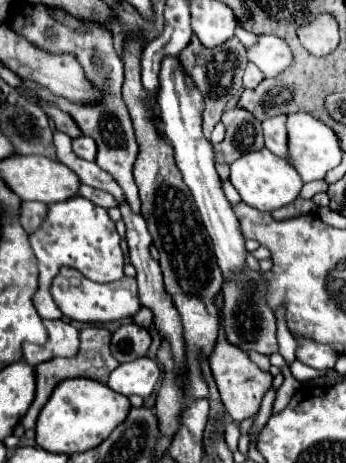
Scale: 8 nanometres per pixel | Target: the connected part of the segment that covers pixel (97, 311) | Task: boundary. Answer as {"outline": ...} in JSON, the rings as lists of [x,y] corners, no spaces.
{"outline":[[[61,268],[59,274],[53,278],[49,292],[51,292],[55,304],[59,306],[59,310],[67,318],[87,322],[87,324],[103,324],[109,320],[119,320],[125,316],[133,316],[139,310],[137,282],[135,282],[135,278],[129,278],[129,276],[123,276],[117,282],[99,284],[99,282],[93,282],[93,280],[81,276],[81,272],[77,272],[75,268]]]}

